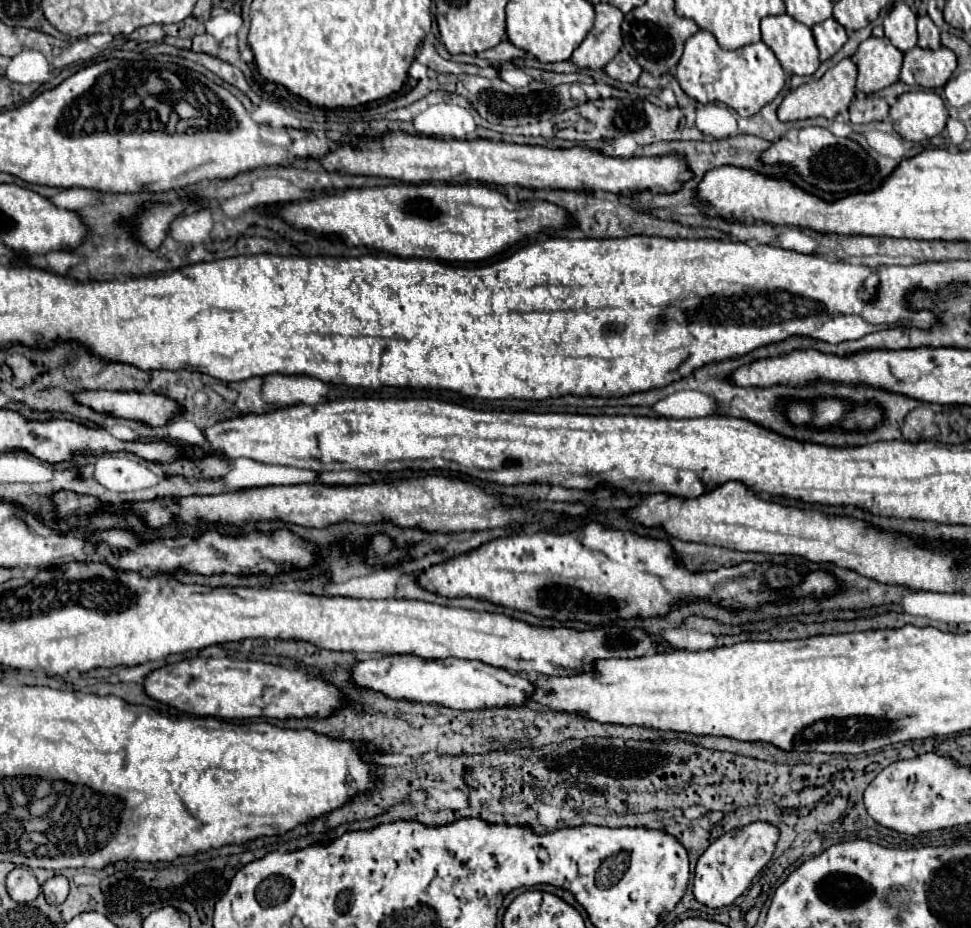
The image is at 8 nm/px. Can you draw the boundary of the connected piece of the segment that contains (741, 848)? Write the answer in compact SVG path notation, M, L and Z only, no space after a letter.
M750 823L744 829L734 829L718 837L698 859L694 869L694 899L706 907L720 909L740 897L770 861L778 841L778 829L770 823Z

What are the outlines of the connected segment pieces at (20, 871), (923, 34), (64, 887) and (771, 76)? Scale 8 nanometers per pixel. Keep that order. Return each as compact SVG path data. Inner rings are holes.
M16 867L8 873L8 895L16 903L28 903L38 897L40 885L28 867Z
M928 15L920 17L917 21L918 47L922 49L940 49L940 29L932 23Z
M56 875L56 877L48 879L48 881L42 885L42 891L44 891L46 901L48 901L50 905L60 905L60 903L66 901L68 891L70 891L68 879L62 877L62 875Z
M700 29L684 45L684 55L676 67L676 79L684 93L698 103L724 103L738 111L738 115L750 117L782 91L787 77L772 49L762 41L736 51L724 51L712 33Z

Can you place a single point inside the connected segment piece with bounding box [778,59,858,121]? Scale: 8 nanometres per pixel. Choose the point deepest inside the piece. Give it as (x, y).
(832, 93)

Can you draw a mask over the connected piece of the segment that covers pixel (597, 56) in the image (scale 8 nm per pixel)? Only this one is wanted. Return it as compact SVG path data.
M608 3L594 5L596 21L586 39L576 47L570 61L586 69L602 69L622 47L622 11Z

